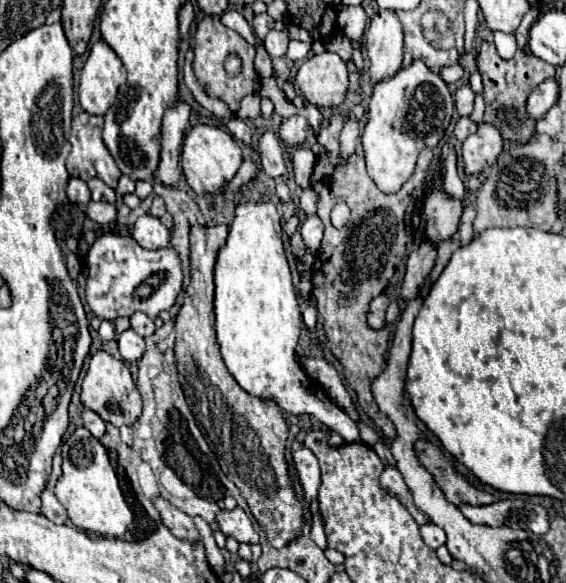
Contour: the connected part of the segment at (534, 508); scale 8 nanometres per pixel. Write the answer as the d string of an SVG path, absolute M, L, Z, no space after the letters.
M504 499L482 507L462 505L460 511L464 517L468 517L472 523L500 527L510 525L514 529L530 529L532 533L546 533L550 529L548 511L542 505L530 503L526 499Z

